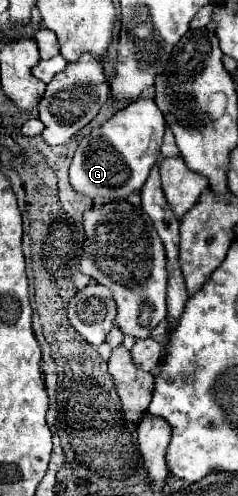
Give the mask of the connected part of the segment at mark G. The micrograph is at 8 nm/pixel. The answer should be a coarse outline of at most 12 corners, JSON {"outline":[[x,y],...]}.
{"outline":[[138,99],[86,135],[70,185],[88,199],[140,191],[164,117]]}

